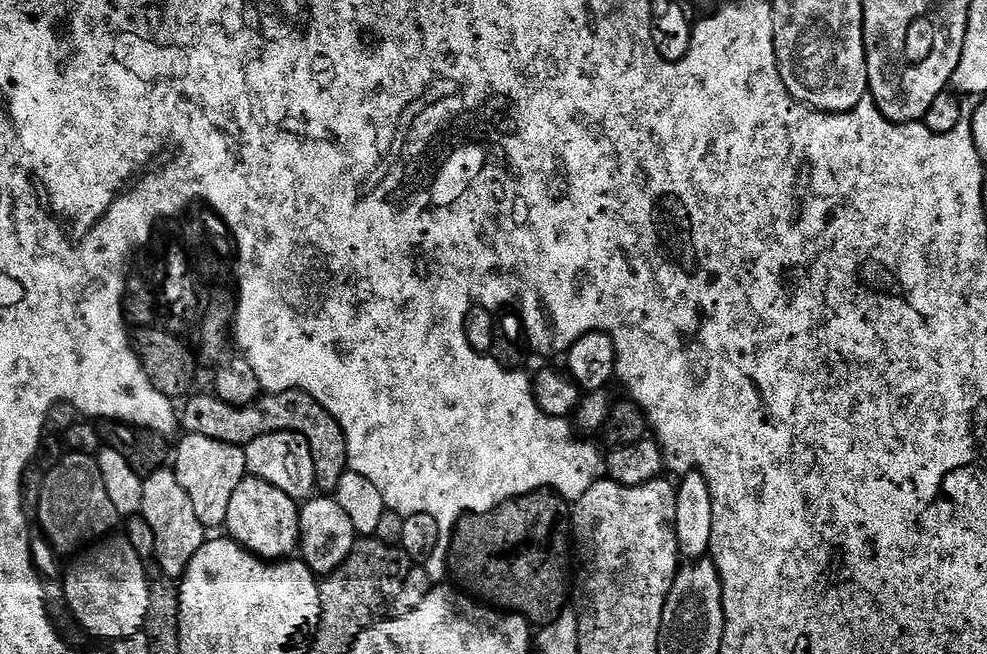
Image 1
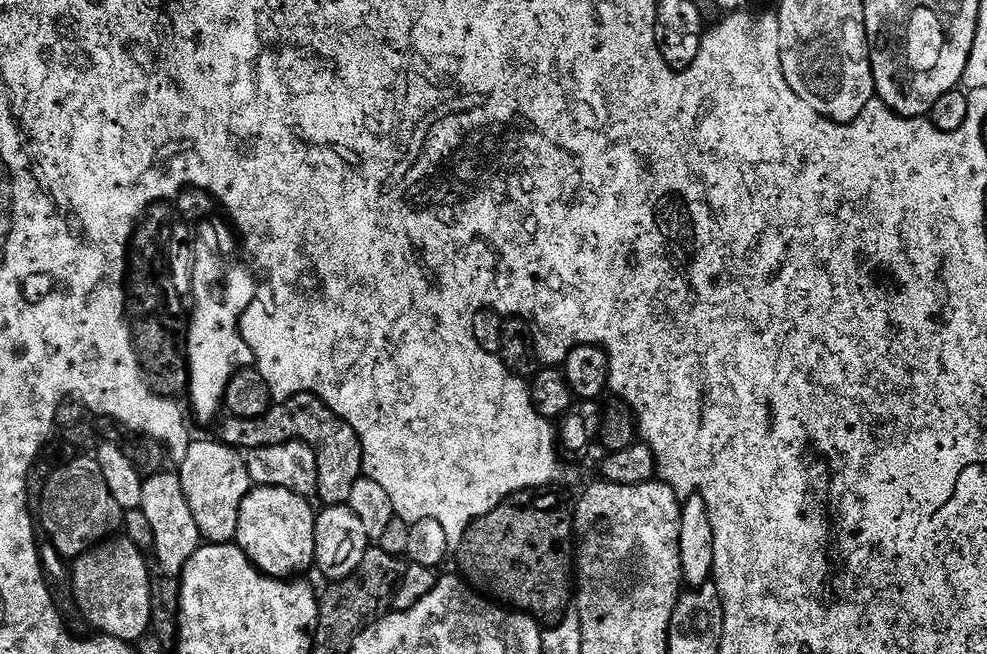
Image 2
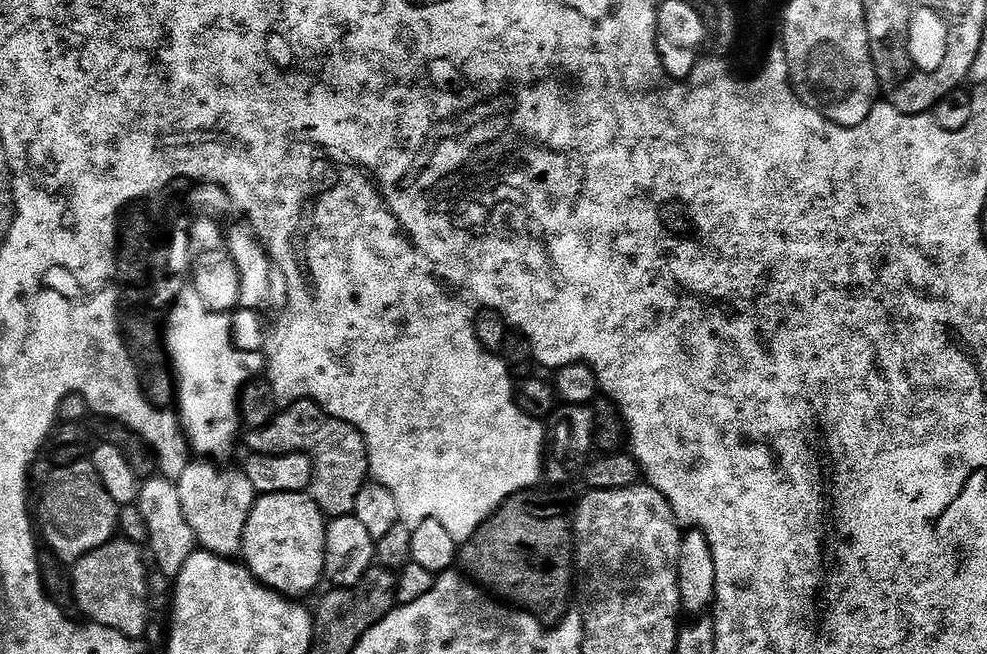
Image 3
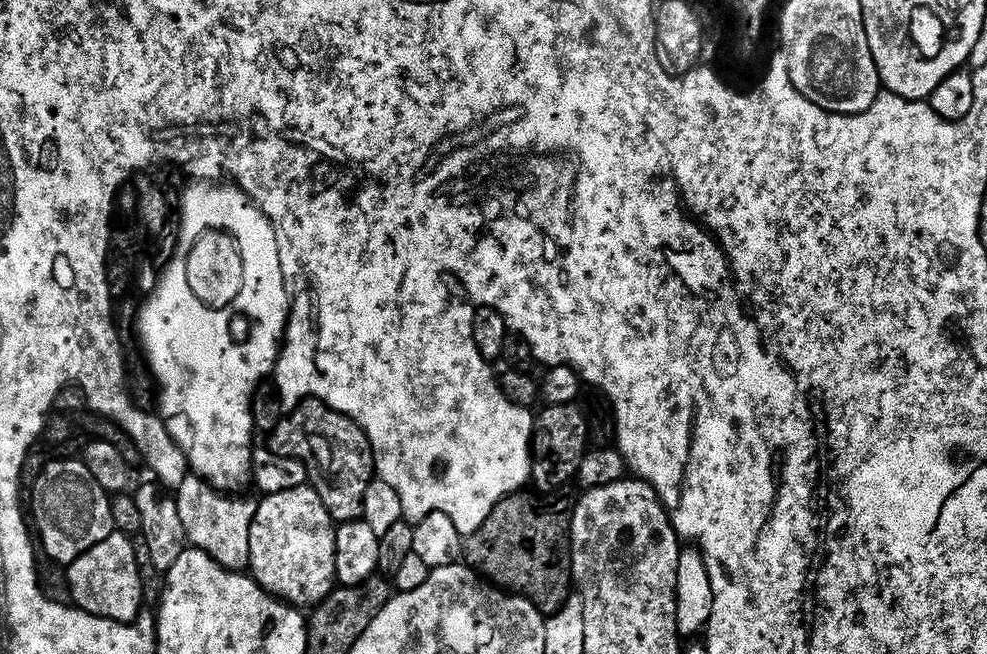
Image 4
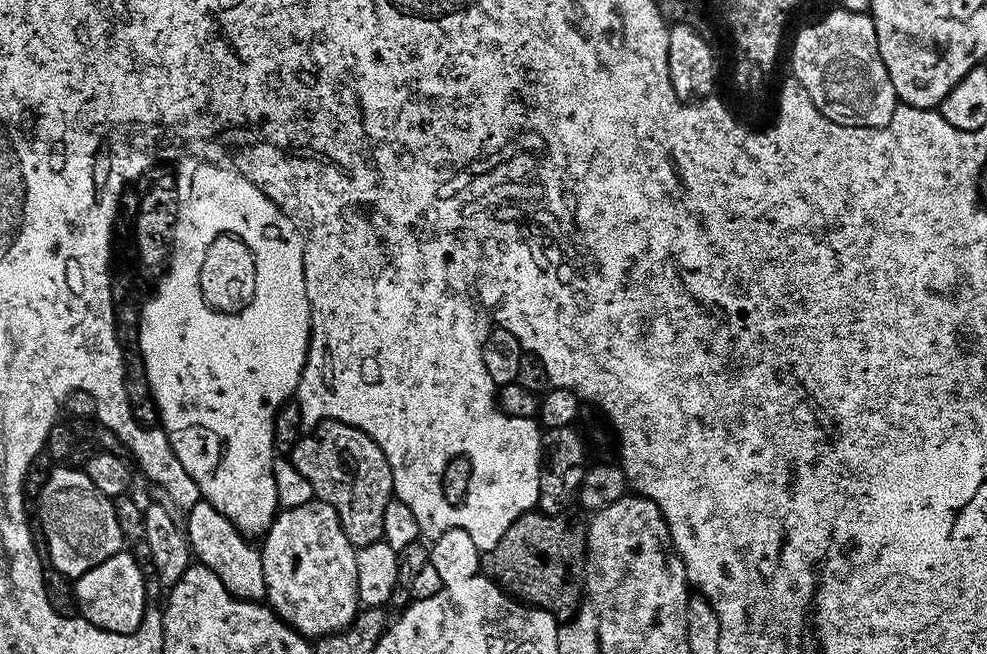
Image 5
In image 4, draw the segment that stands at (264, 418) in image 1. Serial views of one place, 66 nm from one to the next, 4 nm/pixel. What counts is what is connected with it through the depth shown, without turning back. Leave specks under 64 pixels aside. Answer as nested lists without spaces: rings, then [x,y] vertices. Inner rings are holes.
[[[323,406],[309,408],[312,409],[293,428],[286,422],[279,425],[274,436],[280,443],[279,455],[304,465],[311,487],[315,488],[318,498],[322,498],[337,525],[359,521],[364,515],[364,499],[376,471],[370,442],[354,421]]]

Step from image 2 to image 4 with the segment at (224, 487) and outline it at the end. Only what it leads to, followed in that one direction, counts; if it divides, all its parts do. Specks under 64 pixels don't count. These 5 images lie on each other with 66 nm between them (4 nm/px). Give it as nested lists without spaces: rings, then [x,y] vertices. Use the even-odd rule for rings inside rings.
[[[190,474],[175,495],[178,515],[182,520],[187,543],[197,552],[205,552],[229,572],[243,573],[250,558],[250,530],[257,505],[244,498],[233,498],[211,488],[206,481]]]

